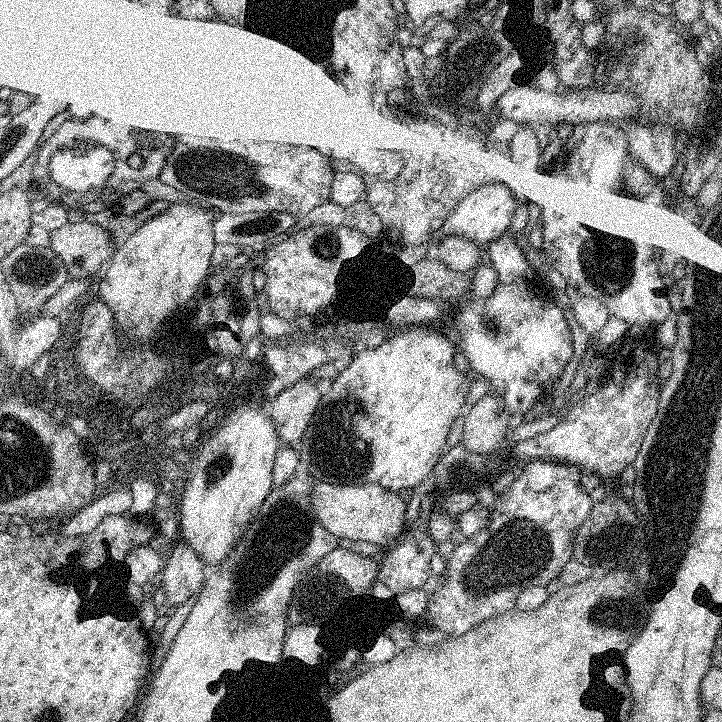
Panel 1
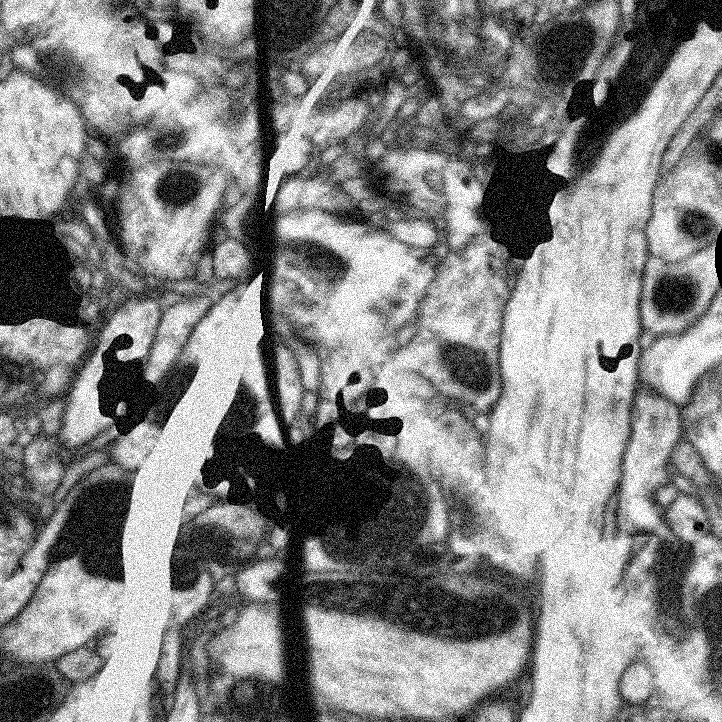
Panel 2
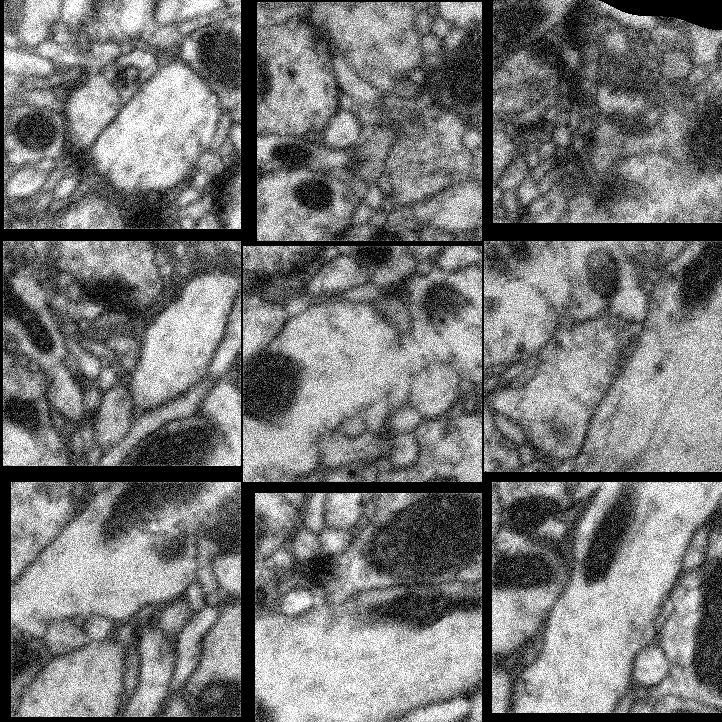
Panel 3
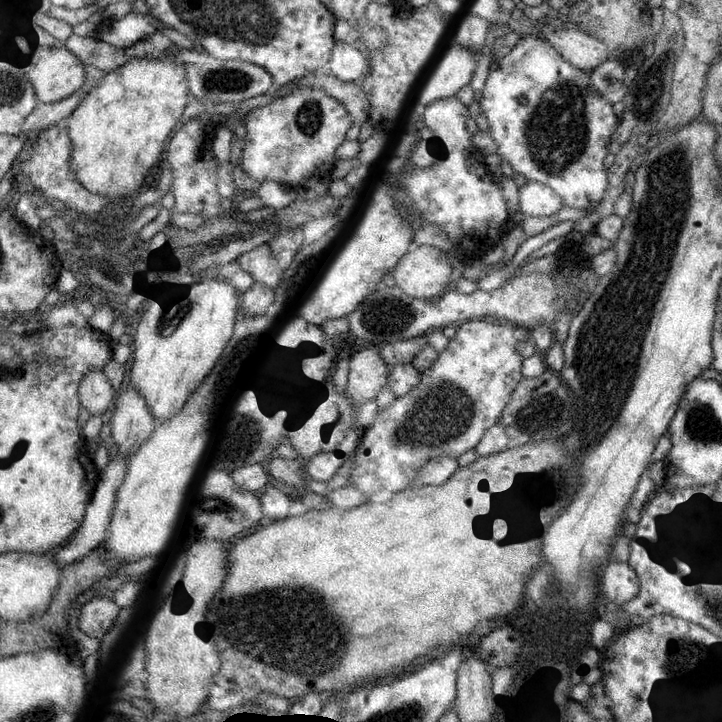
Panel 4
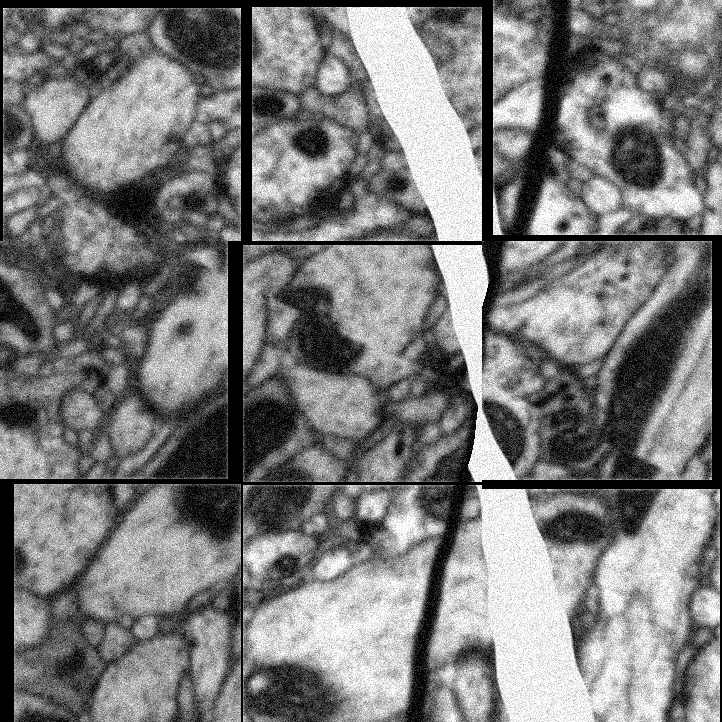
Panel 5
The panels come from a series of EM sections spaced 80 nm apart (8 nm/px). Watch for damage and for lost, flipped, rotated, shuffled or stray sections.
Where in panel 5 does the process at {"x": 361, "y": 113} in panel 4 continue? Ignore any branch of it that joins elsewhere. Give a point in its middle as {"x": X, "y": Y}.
{"x": 350, "y": 110}

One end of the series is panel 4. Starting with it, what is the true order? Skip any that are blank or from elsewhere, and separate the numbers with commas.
4, 1, 5, 3, 2

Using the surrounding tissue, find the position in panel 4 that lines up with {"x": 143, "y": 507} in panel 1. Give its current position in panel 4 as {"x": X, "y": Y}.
{"x": 100, "y": 323}

